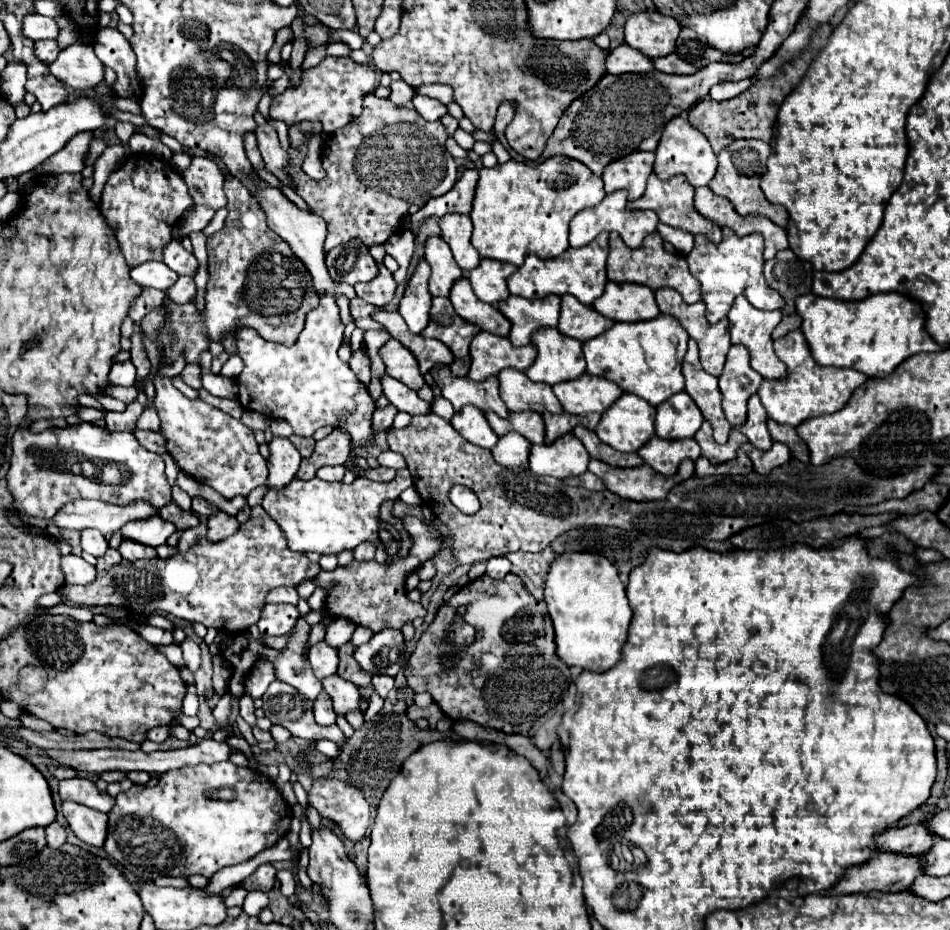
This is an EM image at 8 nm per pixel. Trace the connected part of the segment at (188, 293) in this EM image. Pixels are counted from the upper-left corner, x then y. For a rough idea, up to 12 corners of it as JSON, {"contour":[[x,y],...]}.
{"contour":[[180,276],[168,290],[176,304],[188,304],[196,296],[196,284]]}

